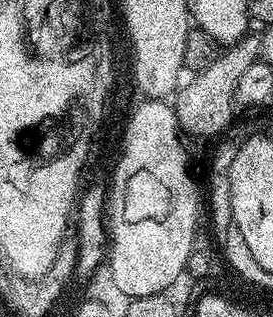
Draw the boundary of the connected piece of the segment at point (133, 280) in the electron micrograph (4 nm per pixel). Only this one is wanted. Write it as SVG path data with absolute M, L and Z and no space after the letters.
M149 100L136 106L125 125L120 142L122 168L116 172L108 191L108 266L115 288L126 294L127 299L167 293L173 282L187 273L189 254L195 248L200 225L198 190L190 175L190 162L181 136L173 105L166 100Z

